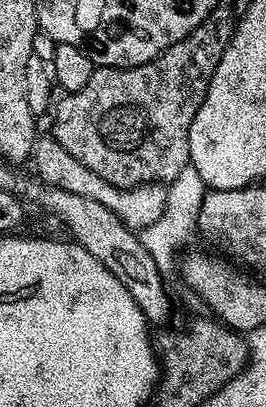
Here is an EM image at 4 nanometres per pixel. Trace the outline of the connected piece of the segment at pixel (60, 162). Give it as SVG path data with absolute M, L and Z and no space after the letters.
M51 134L37 136L32 148L30 165L33 165L37 173L35 176L41 184L58 187L59 190L69 191L71 194L81 195L102 204L114 215L118 215L120 221L133 231L142 231L145 227L152 226L165 210L168 193L161 182L140 184L128 189L114 187L100 175L95 175L84 163L75 159L74 155L62 147Z

